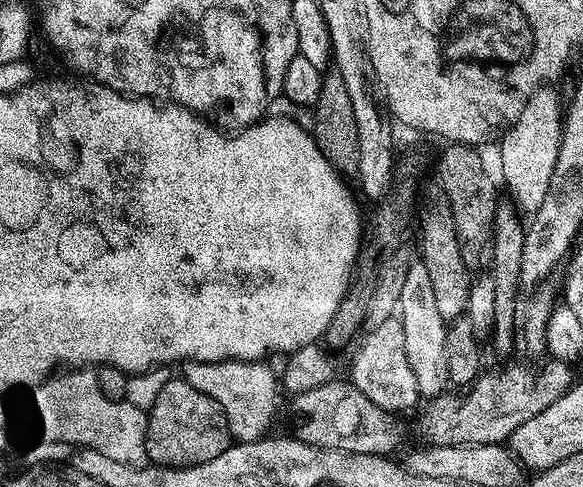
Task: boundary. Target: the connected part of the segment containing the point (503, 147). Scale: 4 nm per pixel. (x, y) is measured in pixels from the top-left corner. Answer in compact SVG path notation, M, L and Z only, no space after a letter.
M541 87L530 95L522 115L499 138L500 173L508 184L508 193L521 214L531 215L542 207L550 187L550 175L558 163L560 135L562 132L562 101L552 87Z

